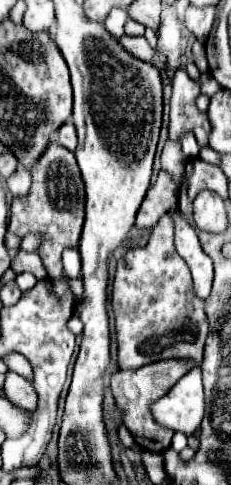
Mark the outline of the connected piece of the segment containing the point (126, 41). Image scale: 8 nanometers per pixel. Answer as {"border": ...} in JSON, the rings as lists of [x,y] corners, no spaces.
{"border":[[[124,35],[122,39],[120,39],[120,45],[130,53],[130,55],[134,55],[136,59],[140,59],[140,61],[152,61],[152,57],[154,57],[154,51],[152,51],[152,47],[148,45],[148,41],[144,39],[144,37],[128,37],[128,35]]]}

